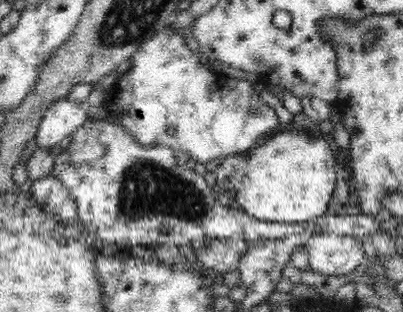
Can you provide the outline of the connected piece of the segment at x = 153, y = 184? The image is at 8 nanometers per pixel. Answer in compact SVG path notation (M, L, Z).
M111 117L104 120L87 119L79 129L71 133L68 147L55 159L52 176L63 183L71 196L75 198L79 221L85 231L99 236L101 241L111 244L113 251L121 251L132 247L153 248L159 245L190 245L206 238L219 240L241 239L250 245L268 240L283 240L291 233L302 233L305 229L315 233L338 233L342 236L353 236L360 241L366 235L379 233L380 224L374 217L364 215L325 214L315 221L305 223L268 223L250 217L238 206L228 208L218 200L209 188L205 177L184 165L184 159L176 151L165 145L145 146L139 144L133 134L125 130L123 124Z

